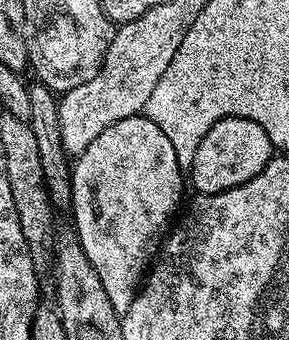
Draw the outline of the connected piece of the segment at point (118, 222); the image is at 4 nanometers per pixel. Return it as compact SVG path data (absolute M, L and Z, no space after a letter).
M138 115L119 119L119 123L107 127L101 132L99 139L95 139L95 143L91 143L91 147L87 147L87 151L76 158L72 171L71 208L75 213L77 238L81 240L91 267L95 267L99 275L99 283L103 283L103 291L107 291L107 299L111 299L111 307L119 315L124 315L143 284L147 266L154 260L167 236L171 225L169 217L178 216L181 192L185 187L187 189L179 159L175 159L175 147L171 147L171 139L167 139L167 135L159 131L150 117Z

